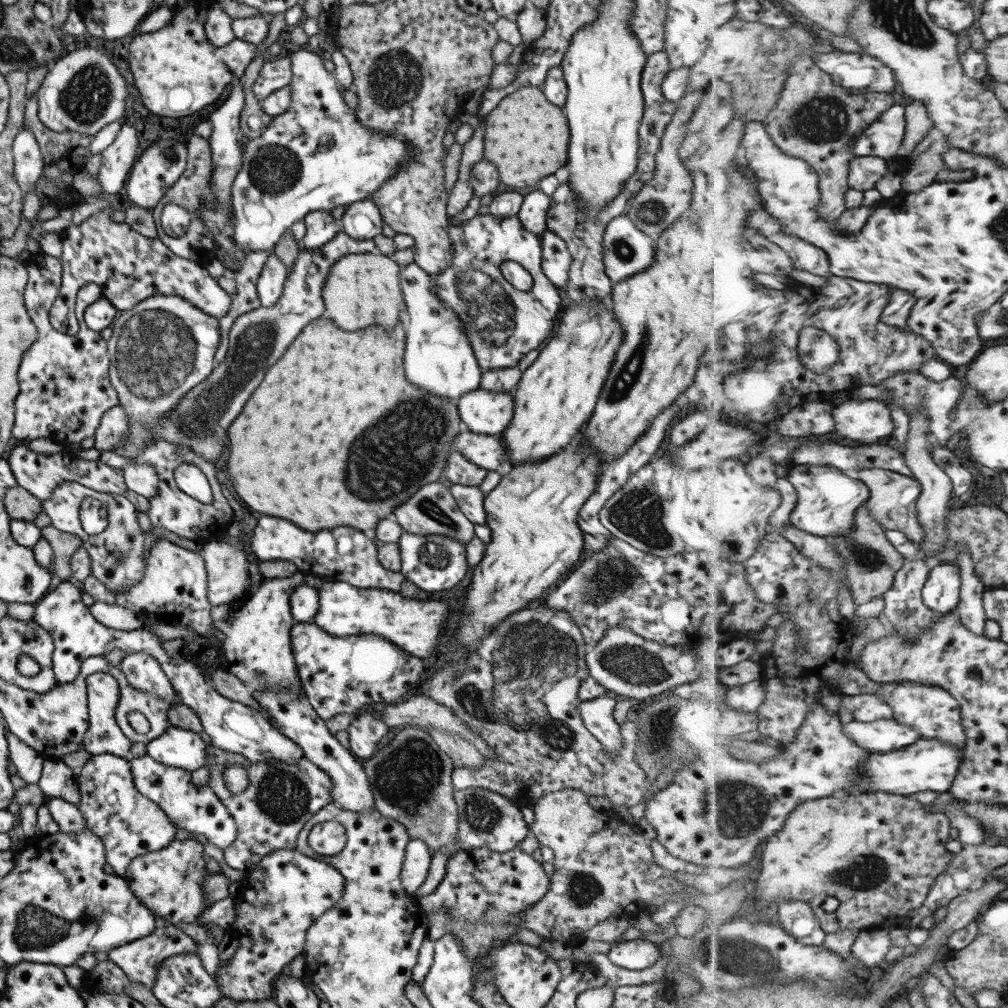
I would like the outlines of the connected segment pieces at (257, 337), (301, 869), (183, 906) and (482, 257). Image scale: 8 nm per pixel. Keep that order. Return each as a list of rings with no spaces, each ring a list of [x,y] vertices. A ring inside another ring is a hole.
[[[342,231],[320,248],[299,251],[283,283],[279,299],[268,308],[260,306],[233,319],[225,358],[219,365],[214,366],[207,379],[185,392],[175,404],[175,408],[167,411],[163,418],[159,418],[157,426],[151,426],[149,444],[163,439],[175,445],[179,443],[191,447],[194,453],[205,457],[207,462],[214,466],[225,444],[225,428],[231,420],[235,420],[237,412],[241,412],[241,406],[245,404],[247,396],[261,382],[265,368],[271,366],[283,354],[283,350],[301,332],[303,326],[323,314],[321,286],[332,265],[346,255],[373,252],[376,252],[376,249],[372,239],[352,240]]]
[[[277,850],[275,852],[270,852],[269,855],[263,856],[259,865],[247,875],[247,877],[243,876],[239,880],[237,896],[234,898],[236,907],[236,916],[231,927],[228,929],[229,932],[232,933],[231,938],[235,938],[238,942],[238,947],[233,952],[233,955],[227,959],[227,963],[225,965],[217,965],[217,977],[215,977],[215,985],[217,986],[220,996],[229,998],[231,1000],[236,1001],[258,1001],[261,999],[271,999],[274,997],[274,982],[277,976],[279,976],[282,972],[286,971],[286,965],[289,960],[292,960],[297,954],[302,954],[304,950],[304,936],[305,930],[312,925],[312,922],[323,914],[329,907],[335,905],[335,902],[339,900],[341,896],[341,892],[343,892],[343,876],[335,870],[335,868],[331,868],[328,864],[323,862],[319,862],[317,860],[313,860],[301,854],[295,850]]]
[[[173,838],[165,849],[136,857],[129,862],[121,878],[127,881],[130,892],[149,909],[153,918],[162,917],[175,926],[179,922],[197,924],[208,931],[211,924],[203,924],[197,920],[198,915],[206,909],[203,900],[203,875],[207,873],[207,869],[203,854],[202,845],[197,841]]]
[[[479,212],[475,217],[464,221],[459,227],[450,225],[446,229],[450,241],[452,256],[448,268],[440,274],[428,277],[433,282],[434,292],[439,303],[443,303],[461,320],[469,346],[473,348],[473,356],[481,372],[489,369],[514,368],[519,359],[530,350],[537,349],[540,342],[547,340],[551,334],[559,312],[563,311],[565,299],[545,274],[541,271],[541,244],[539,235],[526,232],[516,215],[497,217],[489,213]],[[503,262],[517,262],[532,278],[530,290],[522,292],[507,284],[498,268]]]

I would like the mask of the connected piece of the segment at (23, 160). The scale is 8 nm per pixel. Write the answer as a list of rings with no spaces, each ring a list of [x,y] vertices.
[[[23,126],[12,142],[13,174],[22,194],[35,191],[35,182],[43,169],[43,158],[35,136]]]

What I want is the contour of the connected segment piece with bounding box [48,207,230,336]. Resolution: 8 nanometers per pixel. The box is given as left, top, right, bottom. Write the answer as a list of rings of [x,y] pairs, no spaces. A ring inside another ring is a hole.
[[[105,207],[89,215],[81,224],[65,228],[59,232],[61,256],[61,284],[58,294],[48,309],[48,322],[57,330],[67,336],[73,336],[78,331],[78,322],[74,316],[74,303],[76,294],[87,283],[95,283],[101,290],[103,299],[107,300],[118,312],[130,310],[135,304],[156,295],[174,295],[184,299],[190,306],[204,312],[207,316],[221,318],[225,316],[230,306],[230,296],[221,290],[214,278],[206,272],[205,267],[195,262],[180,258],[172,254],[157,238],[140,236],[134,232],[127,223],[117,223],[109,219],[113,208]]]

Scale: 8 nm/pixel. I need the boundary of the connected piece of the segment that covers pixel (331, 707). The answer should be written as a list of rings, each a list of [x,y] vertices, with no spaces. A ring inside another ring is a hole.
[[[295,622],[289,631],[289,640],[306,700],[324,722],[338,714],[354,713],[365,704],[391,704],[403,700],[415,691],[419,672],[423,670],[422,659],[403,652],[379,635],[331,636],[312,622]]]

